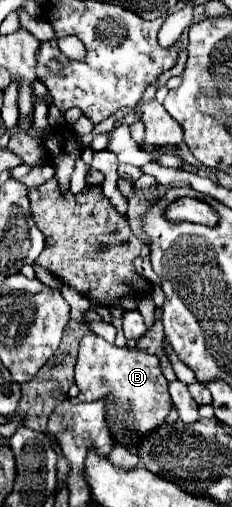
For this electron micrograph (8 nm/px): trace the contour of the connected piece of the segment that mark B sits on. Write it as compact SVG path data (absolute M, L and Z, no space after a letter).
M88 333L82 337L78 347L78 359L76 359L76 385L80 387L80 401L96 401L104 399L106 395L114 395L116 401L108 403L108 425L112 431L112 437L116 441L122 441L126 449L136 453L136 441L140 441L140 435L156 429L164 423L164 419L170 413L170 393L168 393L168 381L162 375L160 363L156 355L142 353L138 349L128 347L116 347L102 337Z

